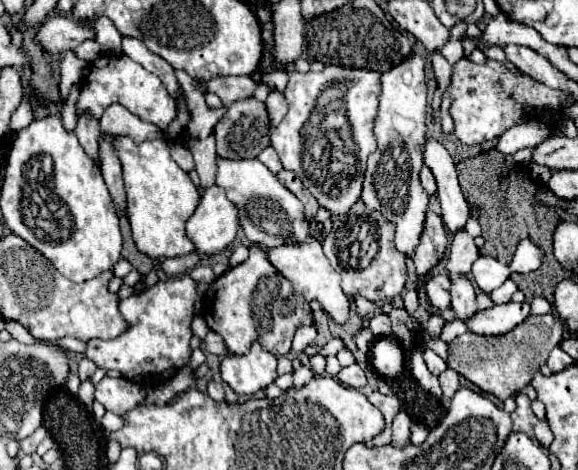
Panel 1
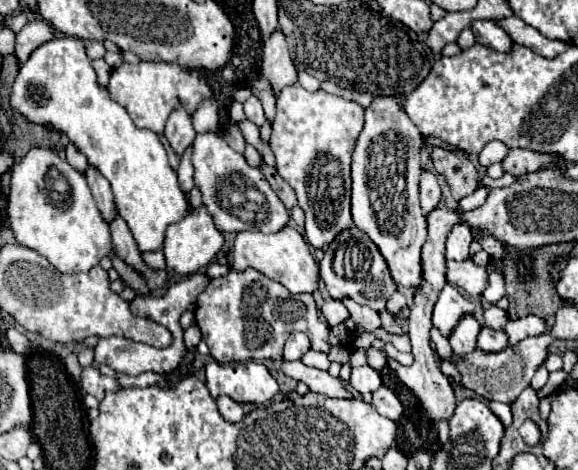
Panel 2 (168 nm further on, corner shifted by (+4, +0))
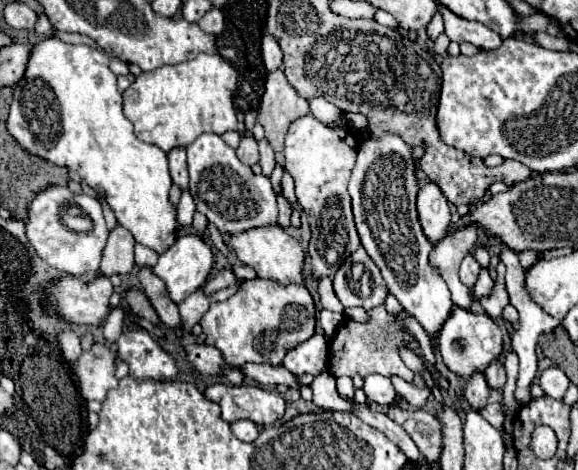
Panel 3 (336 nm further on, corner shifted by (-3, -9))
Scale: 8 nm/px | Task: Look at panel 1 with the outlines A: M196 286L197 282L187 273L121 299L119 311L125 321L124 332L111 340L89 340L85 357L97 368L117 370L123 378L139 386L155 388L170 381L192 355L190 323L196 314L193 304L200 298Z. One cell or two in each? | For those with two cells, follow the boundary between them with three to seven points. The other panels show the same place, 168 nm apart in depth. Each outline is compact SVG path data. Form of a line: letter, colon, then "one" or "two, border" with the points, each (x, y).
A: one

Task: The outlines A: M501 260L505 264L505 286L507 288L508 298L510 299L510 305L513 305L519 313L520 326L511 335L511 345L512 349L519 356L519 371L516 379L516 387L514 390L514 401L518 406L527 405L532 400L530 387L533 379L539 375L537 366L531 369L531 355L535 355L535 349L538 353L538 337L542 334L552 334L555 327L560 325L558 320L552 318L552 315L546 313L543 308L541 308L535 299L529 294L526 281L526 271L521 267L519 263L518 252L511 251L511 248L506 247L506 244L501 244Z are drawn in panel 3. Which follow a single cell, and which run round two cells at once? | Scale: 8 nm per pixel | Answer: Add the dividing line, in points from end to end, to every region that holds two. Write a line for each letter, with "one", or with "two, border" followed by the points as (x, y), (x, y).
A: one

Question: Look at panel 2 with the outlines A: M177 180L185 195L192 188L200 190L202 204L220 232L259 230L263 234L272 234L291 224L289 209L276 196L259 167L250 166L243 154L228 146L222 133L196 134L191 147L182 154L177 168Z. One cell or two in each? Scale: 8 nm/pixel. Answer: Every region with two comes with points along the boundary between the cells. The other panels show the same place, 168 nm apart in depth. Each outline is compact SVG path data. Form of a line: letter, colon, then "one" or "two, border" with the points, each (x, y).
A: two, border (191, 147), (190, 160), (194, 187)

